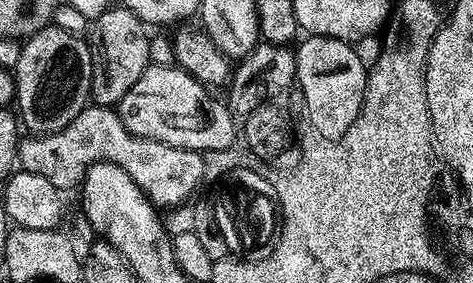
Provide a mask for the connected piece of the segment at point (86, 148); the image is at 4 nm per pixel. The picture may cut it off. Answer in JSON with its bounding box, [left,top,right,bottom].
[16,106,123,191]

